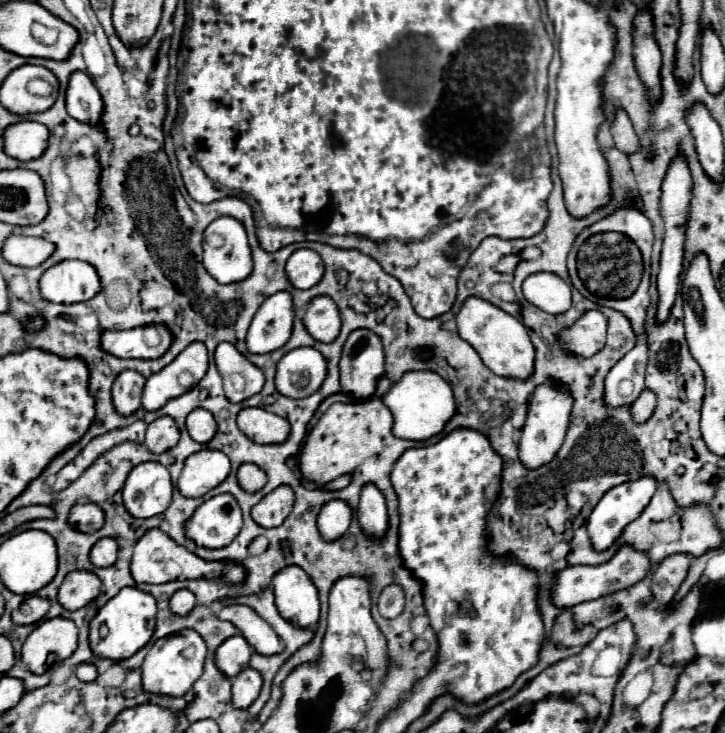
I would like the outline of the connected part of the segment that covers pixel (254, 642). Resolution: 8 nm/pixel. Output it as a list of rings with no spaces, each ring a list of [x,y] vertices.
[[[227,606],[219,612],[221,620],[229,620],[233,622],[239,632],[243,634],[243,638],[255,648],[255,652],[259,652],[261,656],[273,656],[283,652],[283,642],[281,638],[275,634],[275,630],[263,620],[259,618],[251,608],[247,606]]]

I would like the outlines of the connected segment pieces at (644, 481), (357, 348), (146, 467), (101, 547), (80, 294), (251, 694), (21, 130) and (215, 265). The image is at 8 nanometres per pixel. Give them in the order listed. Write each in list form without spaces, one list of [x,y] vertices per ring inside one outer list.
[[[639,478],[633,482],[625,482],[621,486],[615,486],[599,500],[599,504],[595,506],[595,510],[587,522],[587,532],[589,532],[591,544],[597,552],[609,550],[621,536],[623,528],[643,514],[643,510],[647,508],[647,504],[651,502],[651,498],[655,494],[655,488],[657,488],[657,482],[653,478]]]
[[[355,330],[349,334],[343,356],[341,356],[341,392],[349,396],[351,400],[367,400],[375,394],[377,382],[385,372],[385,360],[383,360],[383,344],[379,336],[371,330]]]
[[[159,462],[137,464],[123,486],[123,502],[135,518],[151,518],[171,504],[171,476]]]
[[[101,538],[91,550],[91,562],[97,568],[109,568],[117,562],[117,554],[119,554],[119,546],[115,538]]]
[[[65,260],[51,266],[41,276],[41,294],[49,302],[75,304],[85,302],[101,292],[97,270],[81,260]]]
[[[253,668],[241,670],[241,674],[237,674],[233,680],[233,690],[231,690],[233,706],[239,710],[249,708],[255,702],[255,698],[259,696],[261,684],[263,684],[263,680],[257,670],[253,670]]]
[[[17,122],[5,130],[5,152],[21,162],[41,158],[49,146],[49,130],[39,122]]]
[[[221,216],[217,220],[213,220],[204,231],[203,239],[203,266],[205,270],[219,284],[233,284],[233,282],[241,282],[245,280],[251,270],[253,270],[253,262],[251,262],[251,248],[247,242],[247,234],[245,234],[245,226],[231,218],[231,216]]]

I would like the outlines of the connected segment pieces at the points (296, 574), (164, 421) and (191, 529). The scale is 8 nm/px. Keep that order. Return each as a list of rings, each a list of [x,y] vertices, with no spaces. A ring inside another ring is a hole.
[[[287,566],[273,578],[275,604],[281,616],[299,626],[311,628],[319,620],[319,594],[311,578],[299,566]]]
[[[161,416],[157,420],[153,420],[147,426],[145,432],[145,446],[153,452],[153,454],[161,454],[167,452],[171,448],[175,448],[179,442],[179,428],[177,422],[171,416]]]
[[[231,494],[205,500],[185,522],[185,536],[197,546],[223,548],[231,544],[243,524],[241,508]]]

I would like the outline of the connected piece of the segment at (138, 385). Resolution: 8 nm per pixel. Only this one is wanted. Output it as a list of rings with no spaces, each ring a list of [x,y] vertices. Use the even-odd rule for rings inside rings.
[[[125,370],[117,376],[113,384],[113,406],[121,416],[131,416],[141,408],[143,386],[145,378],[141,378],[141,374],[133,370]]]

